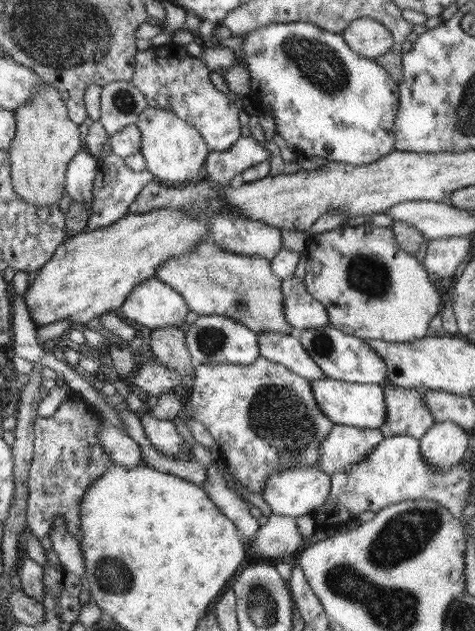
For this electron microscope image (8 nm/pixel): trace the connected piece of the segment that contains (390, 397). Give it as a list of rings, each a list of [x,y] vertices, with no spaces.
[[[390,382],[382,385],[385,405],[387,405],[387,420],[379,426],[386,437],[405,435],[419,440],[435,422],[431,409],[423,399],[423,388],[405,388],[395,386]]]

